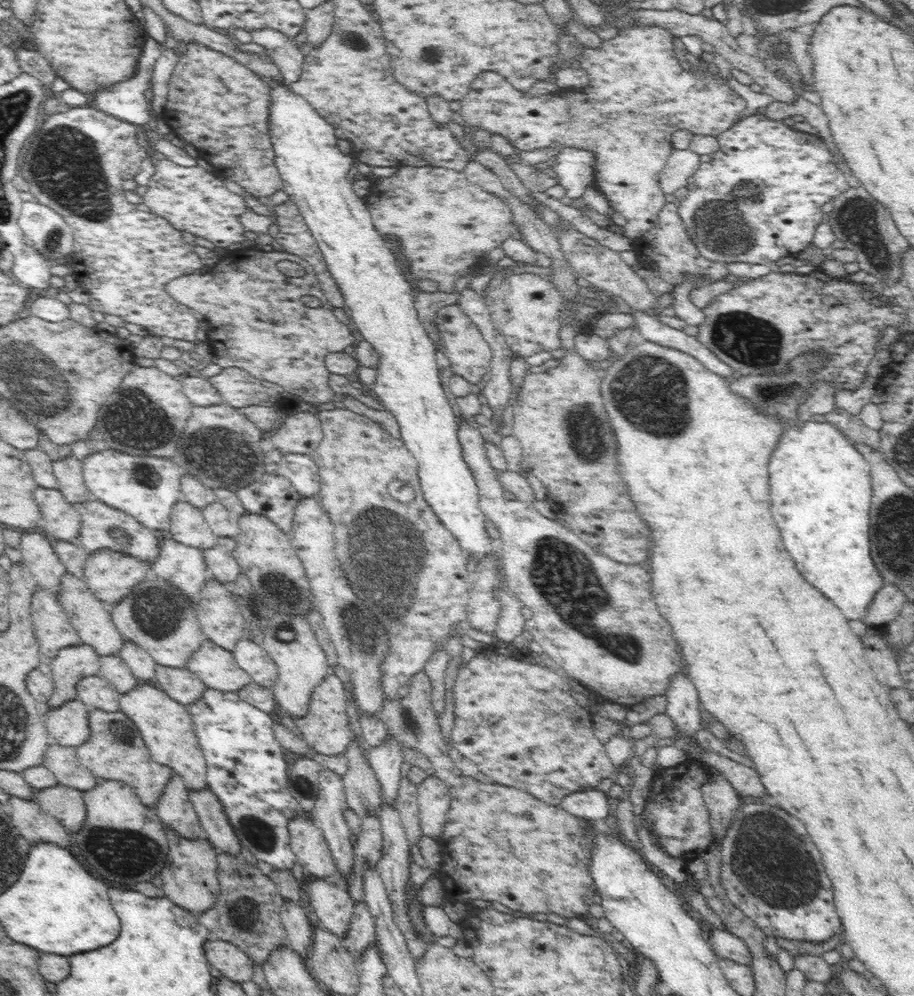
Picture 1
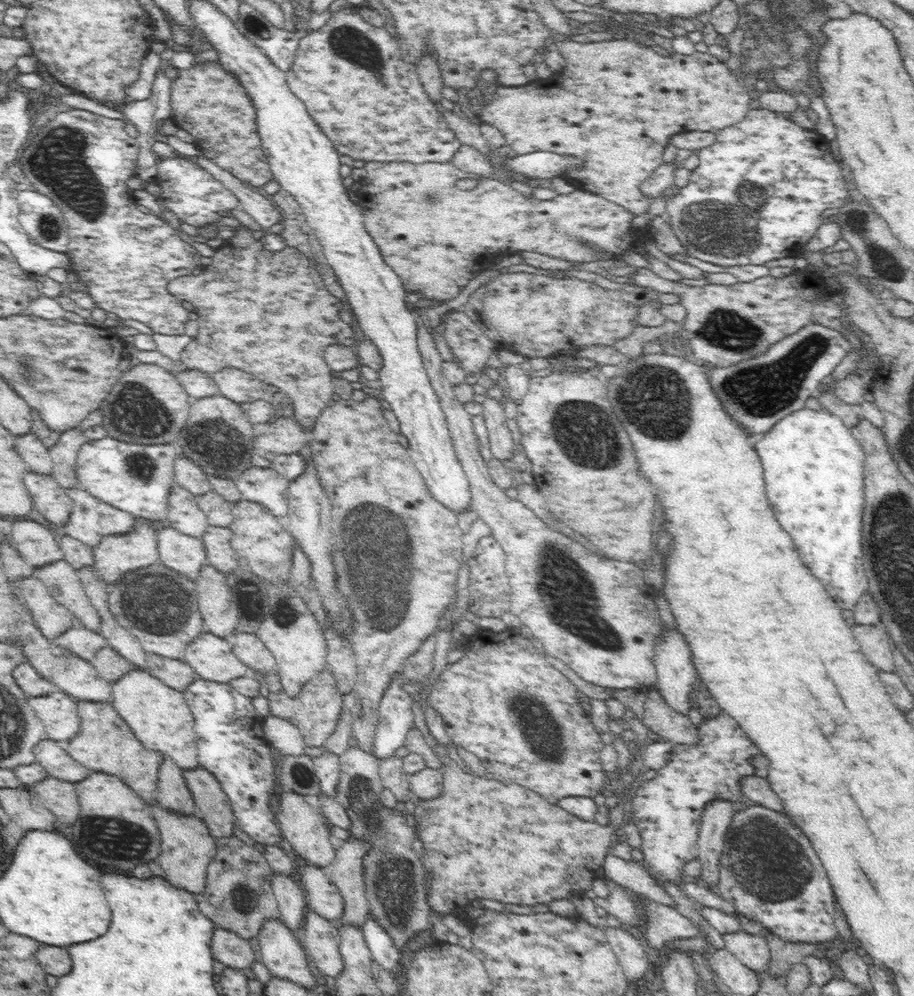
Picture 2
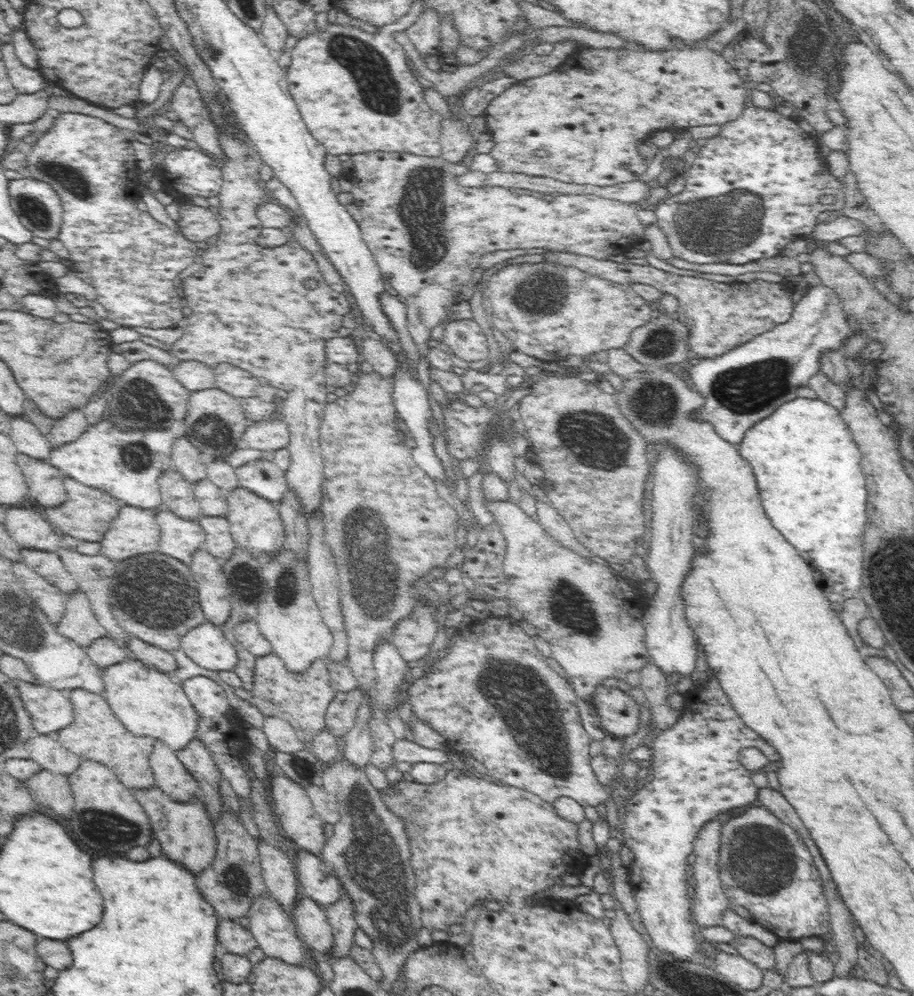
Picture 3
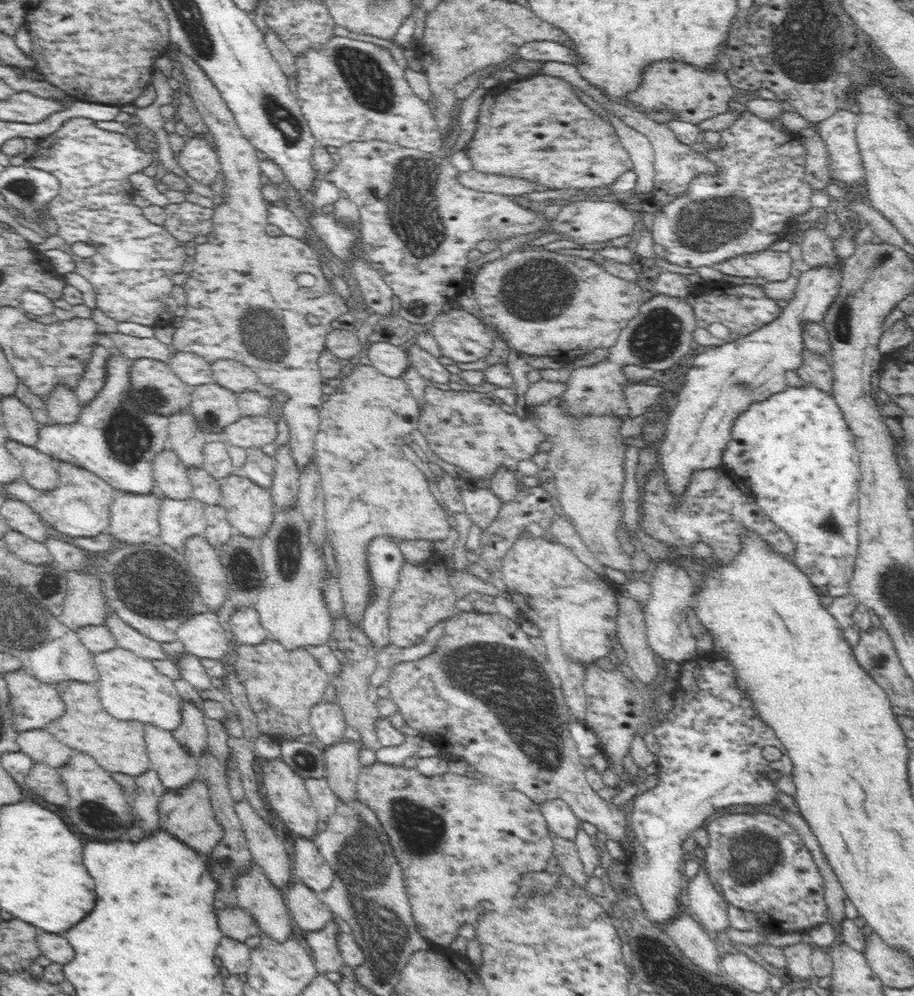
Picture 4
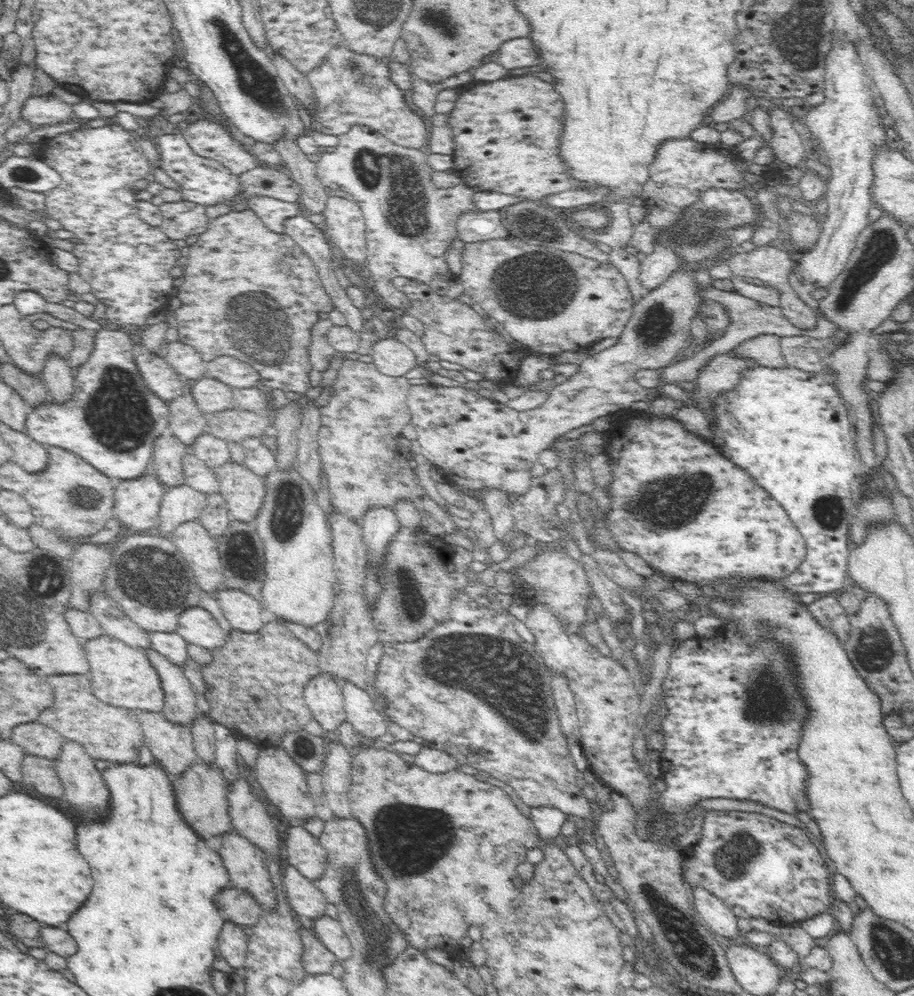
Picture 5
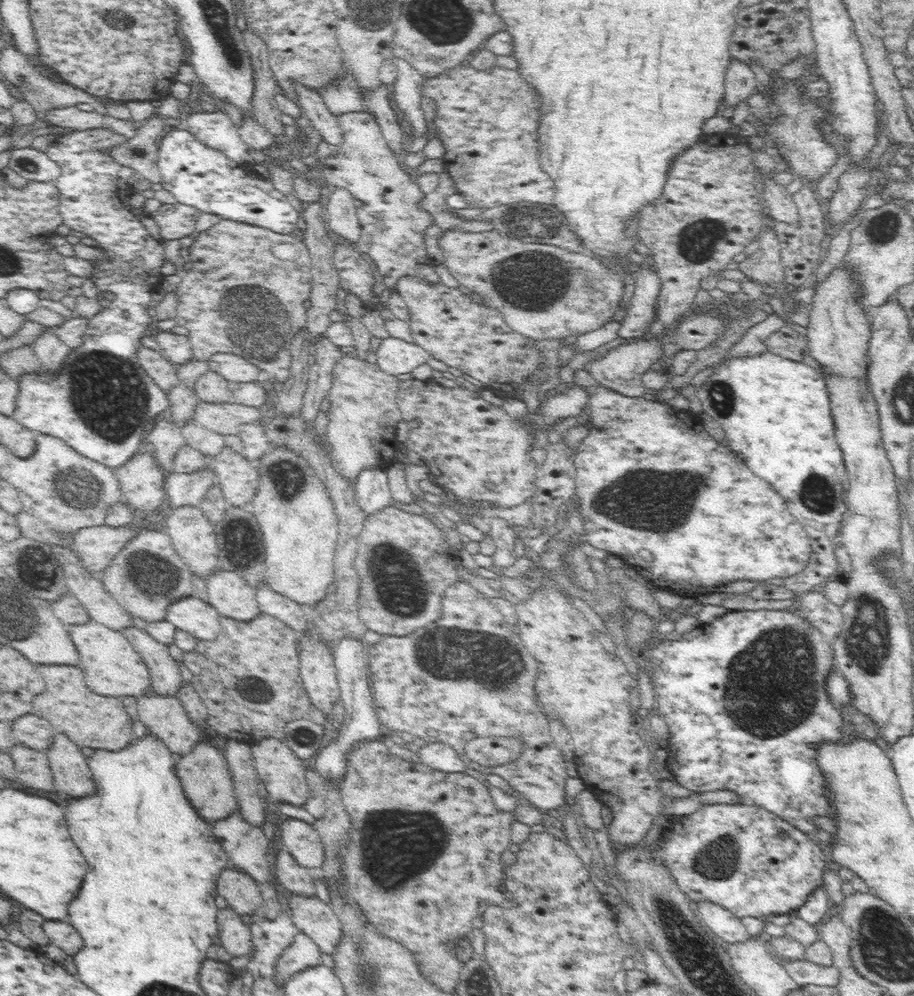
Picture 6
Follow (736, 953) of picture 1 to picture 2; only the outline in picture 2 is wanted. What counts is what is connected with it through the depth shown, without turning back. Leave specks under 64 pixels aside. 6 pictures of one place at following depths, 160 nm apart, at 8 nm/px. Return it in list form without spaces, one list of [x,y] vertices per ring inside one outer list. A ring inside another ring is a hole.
[[[740,931],[732,934],[724,934],[725,950],[734,954],[741,964],[757,972],[766,972],[772,961],[770,947],[766,937],[762,934],[750,934]]]

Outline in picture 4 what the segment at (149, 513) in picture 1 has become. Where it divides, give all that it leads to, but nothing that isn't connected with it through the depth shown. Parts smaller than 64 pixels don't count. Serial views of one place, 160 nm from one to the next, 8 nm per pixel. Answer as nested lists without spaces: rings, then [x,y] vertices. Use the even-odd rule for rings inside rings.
[[[115,347],[106,360],[106,379],[96,398],[80,408],[80,416],[72,424],[41,426],[36,448],[56,461],[66,462],[96,474],[111,487],[136,494],[152,493],[152,462],[156,452],[168,447],[169,418],[145,412],[130,395],[130,366]]]

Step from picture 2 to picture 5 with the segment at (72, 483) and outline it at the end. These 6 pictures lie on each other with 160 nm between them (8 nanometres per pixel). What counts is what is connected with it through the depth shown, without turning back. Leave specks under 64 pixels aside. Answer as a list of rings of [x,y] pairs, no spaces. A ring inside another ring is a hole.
[[[50,353],[44,363],[40,377],[46,385],[48,397],[54,403],[64,403],[72,398],[74,371],[68,359]]]

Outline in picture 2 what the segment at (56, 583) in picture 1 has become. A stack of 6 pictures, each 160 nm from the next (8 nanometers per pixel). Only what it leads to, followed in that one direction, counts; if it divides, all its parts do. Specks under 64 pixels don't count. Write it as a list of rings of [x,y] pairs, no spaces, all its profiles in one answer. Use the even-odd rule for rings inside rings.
[[[14,519],[8,540],[33,569],[64,558],[56,536],[34,520]]]

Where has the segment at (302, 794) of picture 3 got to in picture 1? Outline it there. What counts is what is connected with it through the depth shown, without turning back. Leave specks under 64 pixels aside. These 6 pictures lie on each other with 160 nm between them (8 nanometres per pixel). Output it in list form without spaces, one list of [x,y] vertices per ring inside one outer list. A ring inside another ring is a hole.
[[[299,813],[288,821],[287,827],[298,864],[315,879],[332,880],[337,868],[320,827],[305,813]]]

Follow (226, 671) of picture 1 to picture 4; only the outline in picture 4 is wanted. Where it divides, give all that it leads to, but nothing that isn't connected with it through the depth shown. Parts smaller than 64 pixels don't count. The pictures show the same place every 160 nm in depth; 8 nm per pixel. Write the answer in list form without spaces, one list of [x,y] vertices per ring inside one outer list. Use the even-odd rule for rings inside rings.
[[[204,611],[201,613],[194,612],[189,615],[188,620],[180,625],[177,630],[177,637],[185,646],[185,650],[192,656],[201,658],[214,659],[219,661],[222,656],[230,654],[232,649],[228,641],[229,631],[220,625],[217,612]]]

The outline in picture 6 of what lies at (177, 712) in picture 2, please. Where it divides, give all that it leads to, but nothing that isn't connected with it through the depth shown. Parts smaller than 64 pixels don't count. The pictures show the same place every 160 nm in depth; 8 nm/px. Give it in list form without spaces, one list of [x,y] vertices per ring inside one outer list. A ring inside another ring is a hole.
[[[94,619],[86,621],[84,624],[70,625],[68,628],[70,636],[79,654],[80,668],[86,672],[86,684],[94,690],[96,694],[113,696],[124,699],[129,697],[132,701],[134,697],[145,697],[146,692],[152,686],[150,673],[141,654],[132,646],[132,643],[120,631],[115,631]]]

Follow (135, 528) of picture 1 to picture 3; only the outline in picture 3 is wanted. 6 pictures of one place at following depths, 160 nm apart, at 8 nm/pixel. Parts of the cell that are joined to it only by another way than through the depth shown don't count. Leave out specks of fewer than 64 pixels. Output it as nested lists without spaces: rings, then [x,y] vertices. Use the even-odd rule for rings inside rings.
[[[65,478],[64,485],[66,491],[65,501],[61,505],[45,508],[44,518],[54,528],[57,527],[60,534],[86,542],[101,542],[111,522],[117,517],[122,502],[102,489],[93,489],[72,478]]]

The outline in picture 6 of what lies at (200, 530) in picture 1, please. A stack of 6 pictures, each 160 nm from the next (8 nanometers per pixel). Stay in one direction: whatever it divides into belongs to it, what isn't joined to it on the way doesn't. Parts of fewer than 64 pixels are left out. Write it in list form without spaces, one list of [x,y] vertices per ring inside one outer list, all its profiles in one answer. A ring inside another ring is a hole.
[[[158,420],[155,422],[156,426],[152,428],[152,432],[146,436],[146,442],[150,444],[150,448],[154,448],[154,454],[156,454],[156,462],[168,470],[172,468],[172,458],[176,454],[176,450],[180,446],[184,446],[186,440],[180,432],[180,427],[174,424],[174,421],[170,420]]]

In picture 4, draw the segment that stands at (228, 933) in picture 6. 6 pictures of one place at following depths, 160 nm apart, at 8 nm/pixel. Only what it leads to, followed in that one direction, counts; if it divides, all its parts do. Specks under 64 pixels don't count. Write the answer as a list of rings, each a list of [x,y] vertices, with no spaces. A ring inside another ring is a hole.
[[[223,935],[216,950],[216,957],[222,962],[222,967],[226,968],[231,975],[244,976],[250,966],[250,948],[245,942],[232,939]]]

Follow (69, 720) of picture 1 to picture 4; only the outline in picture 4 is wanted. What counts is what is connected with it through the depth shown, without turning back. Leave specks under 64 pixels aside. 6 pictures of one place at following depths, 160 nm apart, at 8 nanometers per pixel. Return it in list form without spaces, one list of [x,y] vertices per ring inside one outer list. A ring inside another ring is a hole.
[[[24,668],[4,674],[3,679],[6,681],[8,692],[10,692],[9,704],[11,704],[13,709],[14,730],[21,729],[22,727],[26,730],[44,729],[50,721],[54,721],[55,718],[62,716],[65,704],[60,702],[60,682],[58,684],[39,682],[37,678],[32,677]]]

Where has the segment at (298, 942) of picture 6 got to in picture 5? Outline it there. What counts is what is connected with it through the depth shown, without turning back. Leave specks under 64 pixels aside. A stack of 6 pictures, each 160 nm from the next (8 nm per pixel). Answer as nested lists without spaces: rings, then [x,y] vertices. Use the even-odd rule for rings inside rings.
[[[302,925],[299,930],[302,943],[304,944],[304,956],[302,965],[308,974],[330,973],[333,965],[338,962],[334,954],[326,949],[320,940],[315,937],[312,928]]]

